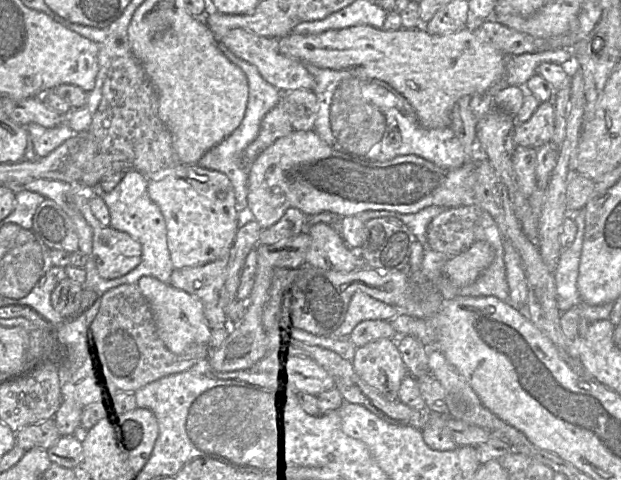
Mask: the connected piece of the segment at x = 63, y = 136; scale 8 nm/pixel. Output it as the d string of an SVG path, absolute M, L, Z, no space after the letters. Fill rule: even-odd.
M66 122L53 128L45 128L39 124L30 123L26 126L33 143L36 158L44 158L74 135L74 131Z

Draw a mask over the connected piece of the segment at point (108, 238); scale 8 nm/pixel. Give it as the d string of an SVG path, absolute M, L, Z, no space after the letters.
M84 191L73 193L73 203L91 229L92 251L89 259L102 279L120 278L140 264L141 244L126 233L101 225L91 213Z

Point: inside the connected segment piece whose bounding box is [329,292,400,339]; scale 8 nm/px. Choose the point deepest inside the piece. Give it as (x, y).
(362, 307)

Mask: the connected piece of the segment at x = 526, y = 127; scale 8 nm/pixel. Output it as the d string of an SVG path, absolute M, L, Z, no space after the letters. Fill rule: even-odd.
M552 101L541 102L527 121L515 124L512 133L515 145L537 149L552 142L554 114Z

